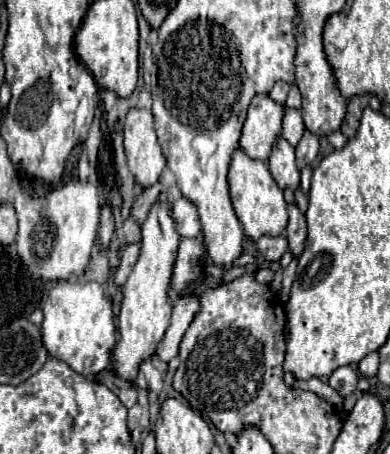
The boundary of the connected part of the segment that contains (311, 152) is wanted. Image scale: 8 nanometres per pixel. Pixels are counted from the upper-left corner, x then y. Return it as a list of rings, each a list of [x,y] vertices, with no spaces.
[[[305,130],[305,134],[303,134],[299,146],[295,148],[295,154],[297,154],[297,166],[299,166],[299,168],[309,166],[309,164],[317,158],[317,154],[319,154],[319,146],[321,146],[321,144],[319,144],[319,136],[313,134],[313,132],[309,132],[309,130]]]

